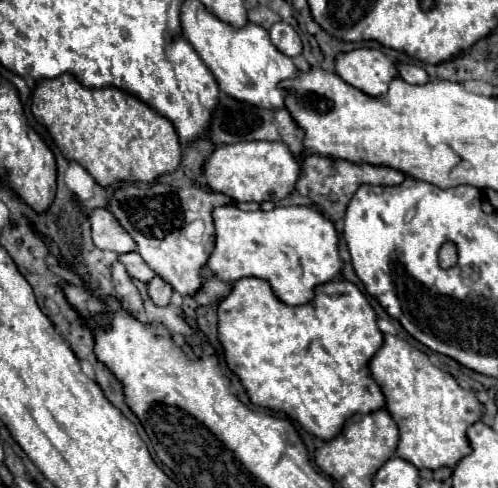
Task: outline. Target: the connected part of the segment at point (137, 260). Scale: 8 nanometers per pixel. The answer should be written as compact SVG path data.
M137 252L121 254L121 256L119 256L119 262L125 266L125 270L129 272L131 278L137 278L137 280L141 280L141 282L149 282L149 280L155 276Z

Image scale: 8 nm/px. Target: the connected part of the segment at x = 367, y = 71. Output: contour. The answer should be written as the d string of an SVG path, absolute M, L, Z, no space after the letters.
M355 48L335 56L337 74L351 86L379 96L387 92L391 78L397 76L393 60L375 48Z

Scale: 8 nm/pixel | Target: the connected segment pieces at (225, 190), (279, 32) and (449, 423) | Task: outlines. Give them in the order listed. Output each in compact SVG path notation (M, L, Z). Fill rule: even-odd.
M237 142L217 146L203 164L203 176L213 192L231 196L237 202L281 202L295 188L295 176L299 176L299 162L285 144L279 142Z
M277 22L271 26L269 30L271 42L289 58L301 54L301 40L297 36L297 32L287 24L287 22Z
M385 334L383 346L375 352L375 356L369 360L369 372L371 378L379 384L385 396L385 408L391 414L391 418L397 422L399 428L399 444L397 444L397 456L407 460L409 464L415 464L417 468L429 468L437 470L441 466L455 466L465 454L469 454L469 442L465 436L465 430L475 424L481 418L481 404L475 398L473 392L461 388L447 372L435 368L427 354L421 350L409 346L405 340Z

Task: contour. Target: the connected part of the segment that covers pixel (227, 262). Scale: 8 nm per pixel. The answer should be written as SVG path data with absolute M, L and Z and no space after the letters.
M235 206L213 208L215 248L205 264L219 280L233 284L239 278L255 276L271 284L273 294L291 306L305 304L313 288L333 280L341 272L337 232L331 220L313 206L277 206L271 212L243 212Z

